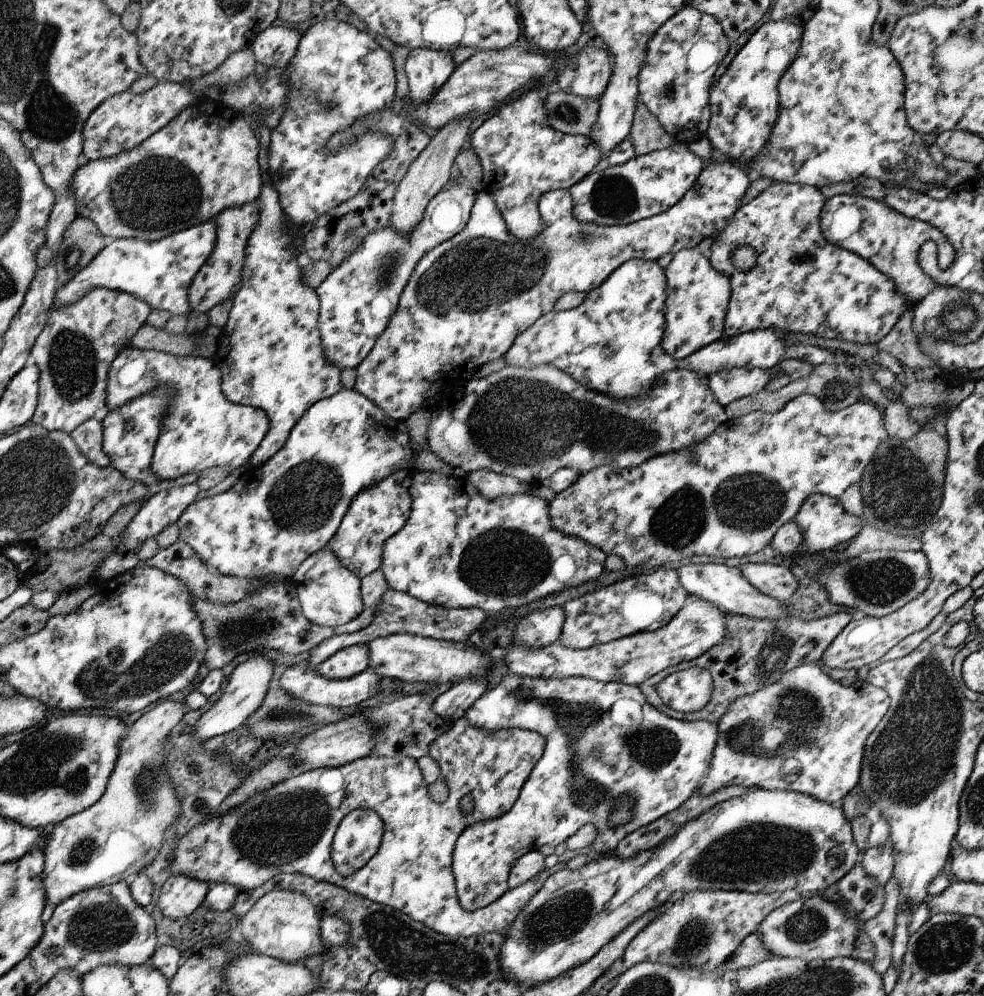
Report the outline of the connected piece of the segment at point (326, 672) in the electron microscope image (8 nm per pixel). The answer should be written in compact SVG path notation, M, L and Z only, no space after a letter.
M369 643L342 648L317 666L322 676L337 681L351 679L369 669Z

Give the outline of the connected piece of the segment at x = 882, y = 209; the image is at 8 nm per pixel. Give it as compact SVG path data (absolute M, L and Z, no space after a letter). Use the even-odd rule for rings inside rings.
M839 194L829 199L825 203L820 213L819 222L822 234L828 242L837 247L845 248L856 255L860 255L880 272L888 275L896 283L896 288L906 295L914 304L921 301L927 294L935 289L935 280L926 275L918 263L918 250L924 242L934 240L939 251L939 267L946 270L951 266L955 257L954 247L948 242L946 235L939 232L929 222L923 222L917 218L910 218L900 214L897 210L889 207L884 201L877 201L870 197L858 195ZM856 205L856 210L860 212L860 228L843 241L838 240L830 232L830 224L834 214L844 208L844 206Z

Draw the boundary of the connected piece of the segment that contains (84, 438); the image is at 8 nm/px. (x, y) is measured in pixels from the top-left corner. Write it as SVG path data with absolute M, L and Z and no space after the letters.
M94 418L87 420L80 427L76 427L70 436L91 463L102 468L111 464L102 446L103 424L100 421Z

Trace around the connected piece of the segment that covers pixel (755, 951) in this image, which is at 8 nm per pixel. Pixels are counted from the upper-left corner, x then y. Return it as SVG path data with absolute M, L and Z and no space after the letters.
M760 931L750 933L734 951L725 966L730 970L748 968L772 958L772 954L764 946Z

